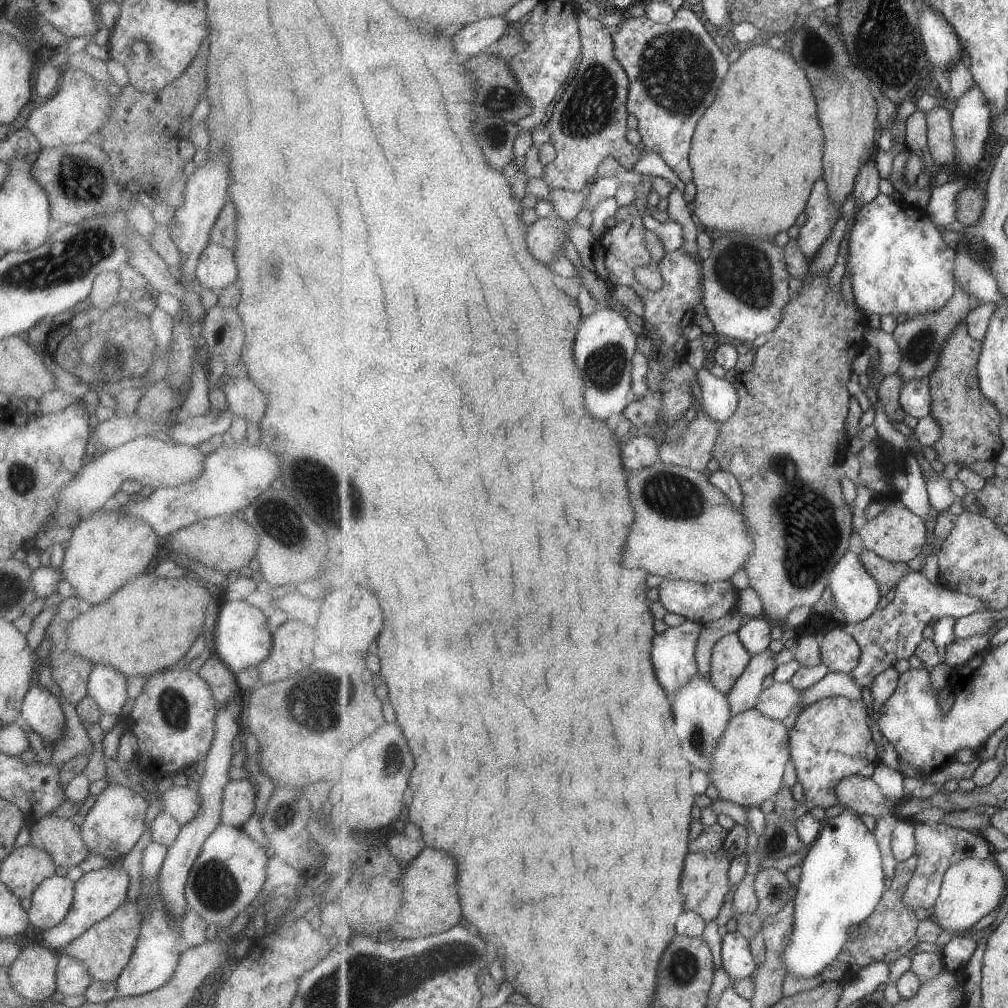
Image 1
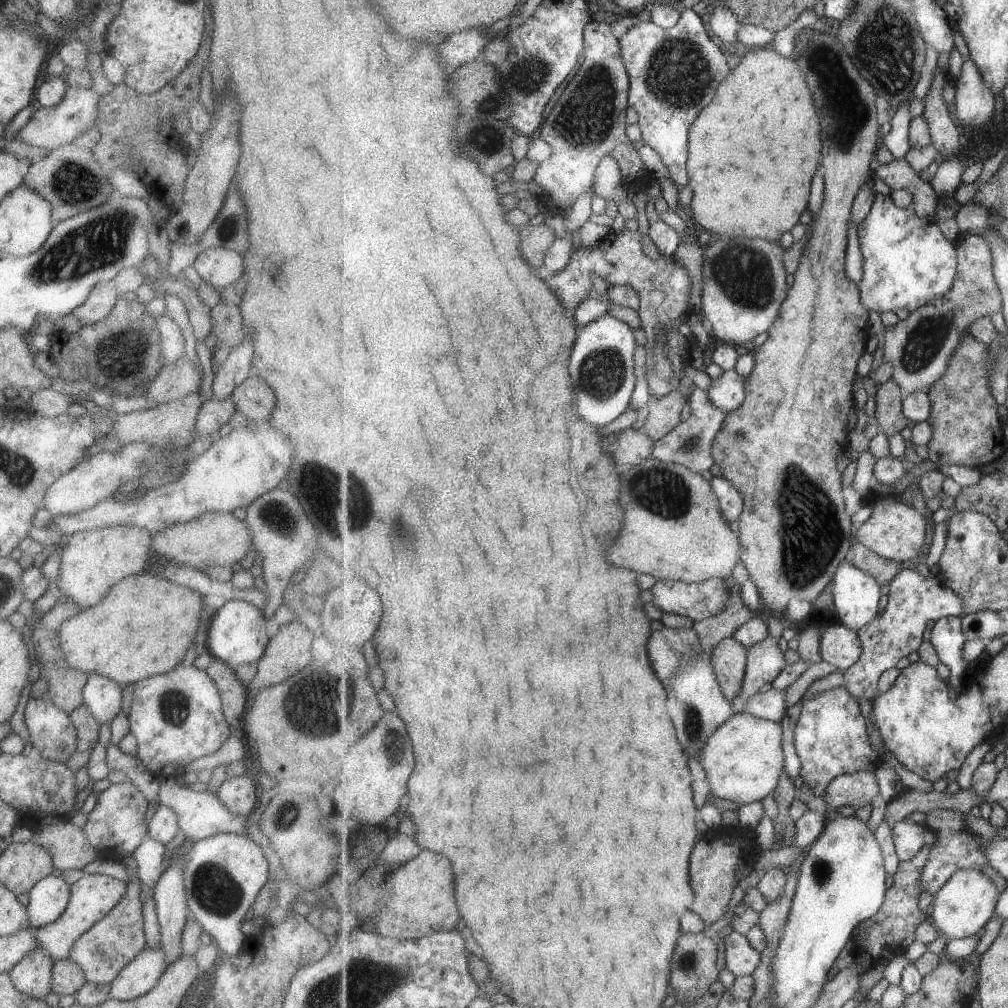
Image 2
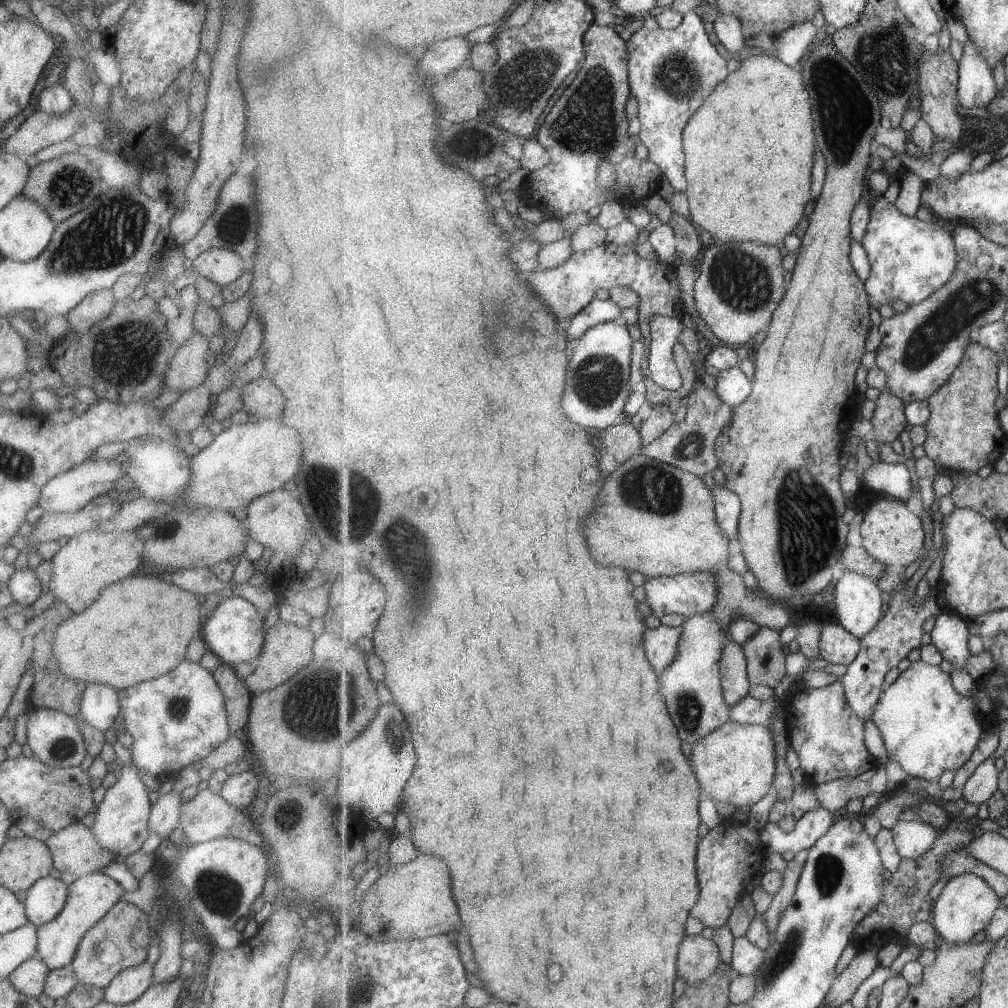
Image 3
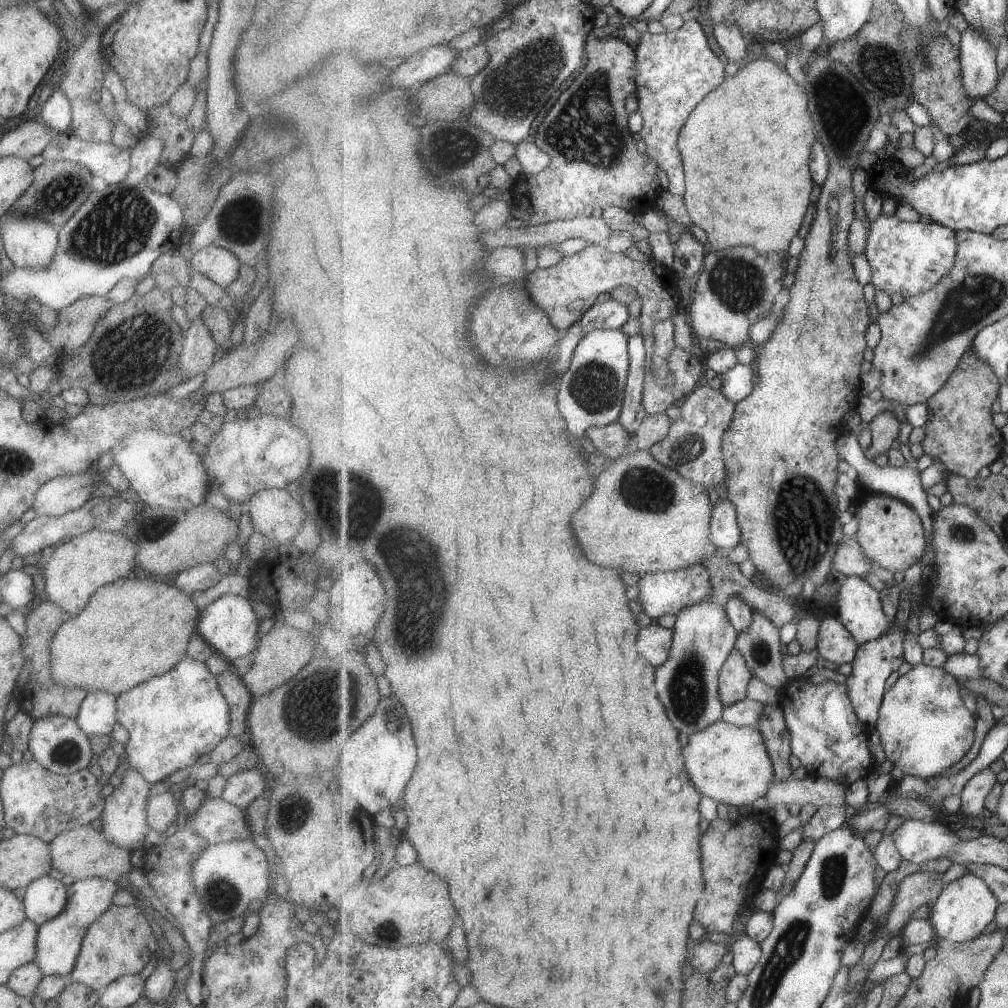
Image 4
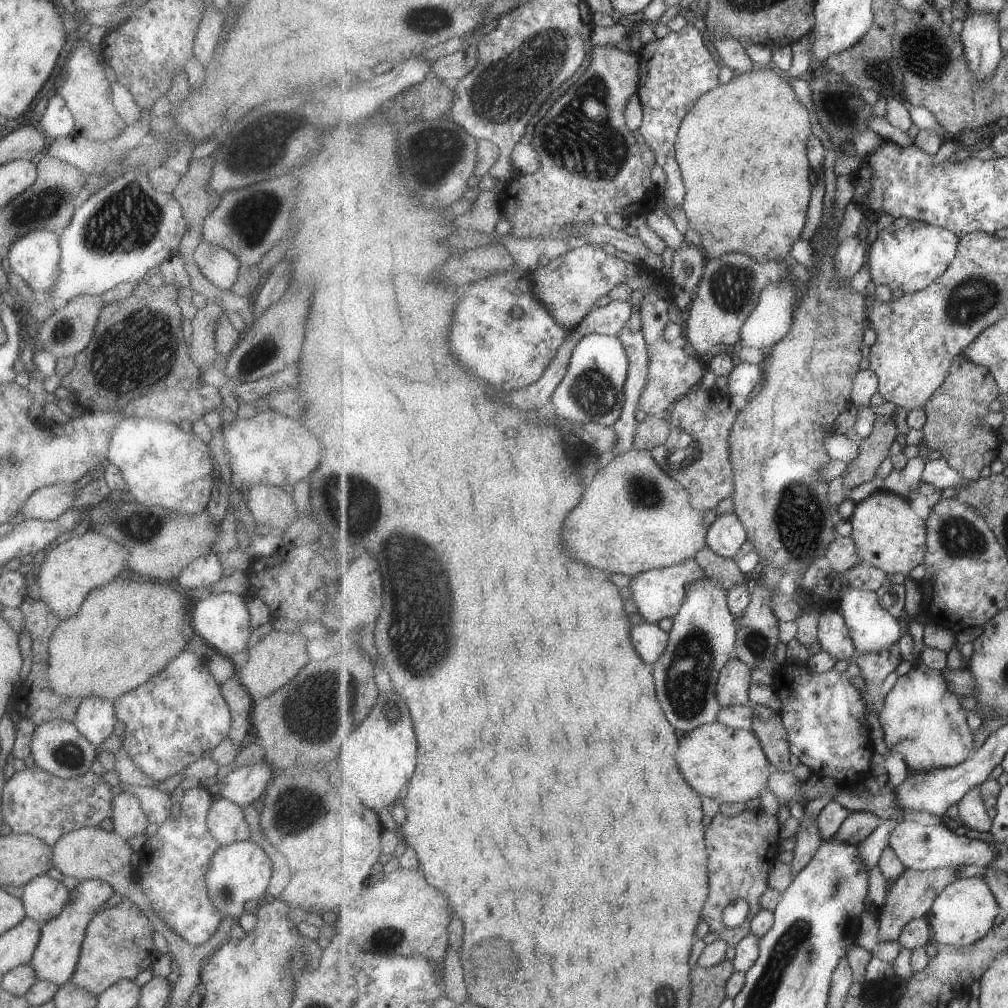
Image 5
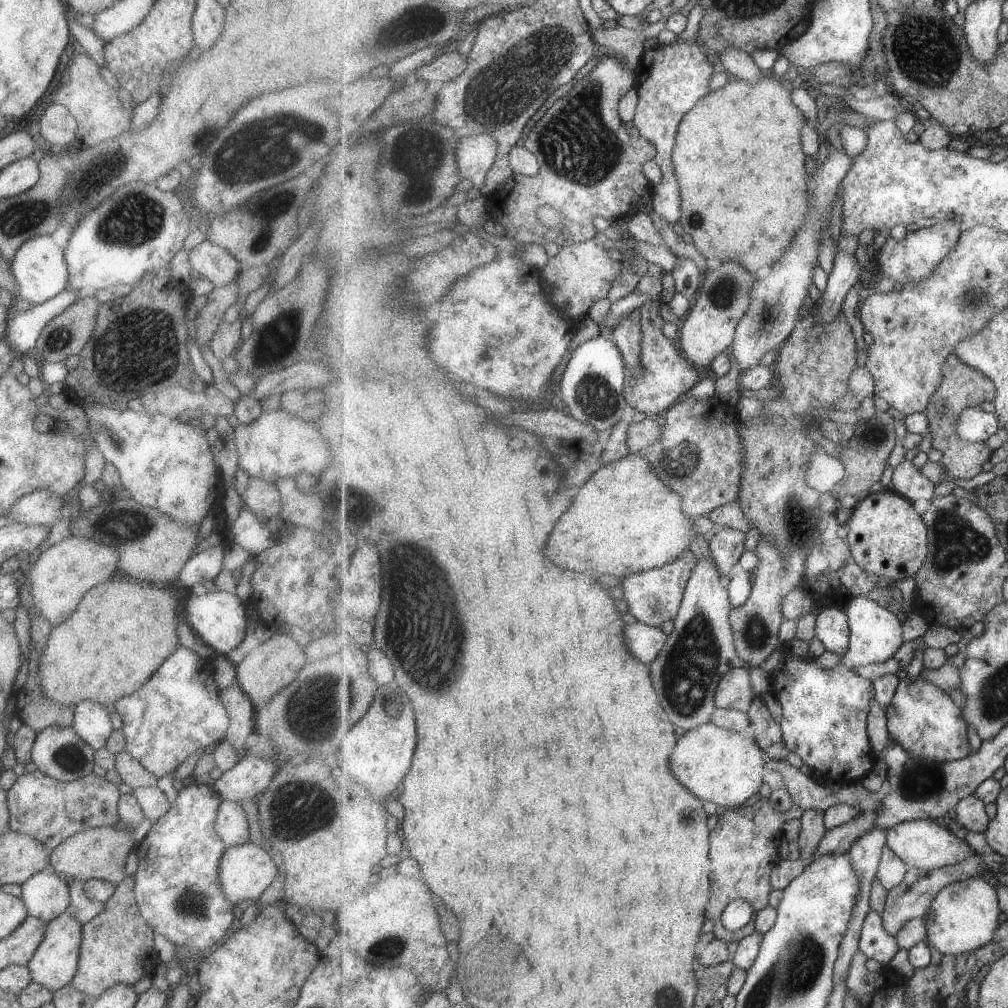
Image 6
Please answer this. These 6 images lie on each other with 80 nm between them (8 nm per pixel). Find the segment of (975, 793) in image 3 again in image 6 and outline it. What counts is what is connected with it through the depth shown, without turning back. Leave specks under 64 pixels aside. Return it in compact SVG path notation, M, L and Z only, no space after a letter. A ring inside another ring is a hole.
M967 795L956 806L957 817L954 825L963 827L973 832L985 833L990 827L992 819L986 811L986 804L977 796Z

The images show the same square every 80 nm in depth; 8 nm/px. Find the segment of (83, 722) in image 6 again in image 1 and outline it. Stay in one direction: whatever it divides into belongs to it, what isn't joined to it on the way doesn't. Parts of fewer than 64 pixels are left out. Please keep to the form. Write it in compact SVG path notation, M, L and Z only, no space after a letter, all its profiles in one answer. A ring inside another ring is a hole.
M97 663L92 665L88 674L86 694L89 695L101 709L102 714L117 716L121 706L127 699L125 679L119 671Z

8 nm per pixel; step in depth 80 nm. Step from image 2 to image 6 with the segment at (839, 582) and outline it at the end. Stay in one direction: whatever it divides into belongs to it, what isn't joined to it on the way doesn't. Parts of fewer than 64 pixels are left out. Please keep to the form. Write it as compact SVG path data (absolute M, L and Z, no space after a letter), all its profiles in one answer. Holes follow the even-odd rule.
M852 596L843 610L848 614L850 622L850 651L842 656L837 665L855 666L888 661L903 644L903 623L891 610L884 608L867 597Z

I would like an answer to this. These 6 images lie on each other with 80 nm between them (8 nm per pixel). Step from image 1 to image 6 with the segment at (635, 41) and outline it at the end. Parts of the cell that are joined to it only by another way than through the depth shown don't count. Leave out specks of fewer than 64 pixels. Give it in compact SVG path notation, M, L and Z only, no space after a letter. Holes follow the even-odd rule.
M677 36L672 43L660 45L655 48L649 45L641 56L641 60L635 68L637 72L638 104L635 110L635 118L632 123L639 134L647 137L657 147L654 160L661 168L663 178L661 182L650 190L653 210L660 214L670 225L679 221L682 215L682 190L676 175L674 165L674 148L679 125L685 115L712 91L712 81L715 70L709 62L710 54L694 41L685 42Z

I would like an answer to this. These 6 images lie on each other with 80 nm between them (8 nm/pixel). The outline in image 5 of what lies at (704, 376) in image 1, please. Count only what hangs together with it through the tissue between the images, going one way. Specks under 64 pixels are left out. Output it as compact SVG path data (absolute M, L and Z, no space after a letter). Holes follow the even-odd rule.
M740 362L728 376L727 391L733 399L741 401L749 397L757 384L765 380L763 364Z

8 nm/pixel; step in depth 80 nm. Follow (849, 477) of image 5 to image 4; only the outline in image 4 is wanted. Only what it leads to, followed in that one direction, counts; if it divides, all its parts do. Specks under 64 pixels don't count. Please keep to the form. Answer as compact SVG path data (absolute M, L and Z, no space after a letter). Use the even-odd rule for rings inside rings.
M887 410L876 414L869 426L872 429L872 445L866 455L872 461L872 458L875 458L878 454L884 453L887 455L892 449L893 442L899 436L901 422L893 412Z

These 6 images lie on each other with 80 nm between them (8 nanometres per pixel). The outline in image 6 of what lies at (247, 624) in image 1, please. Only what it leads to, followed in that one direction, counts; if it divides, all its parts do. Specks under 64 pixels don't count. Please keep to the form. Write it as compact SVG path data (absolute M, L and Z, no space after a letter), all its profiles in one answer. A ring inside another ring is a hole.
M214 588L203 595L191 594L185 604L189 628L196 638L213 649L214 655L225 656L244 639L247 604L242 602L235 593Z

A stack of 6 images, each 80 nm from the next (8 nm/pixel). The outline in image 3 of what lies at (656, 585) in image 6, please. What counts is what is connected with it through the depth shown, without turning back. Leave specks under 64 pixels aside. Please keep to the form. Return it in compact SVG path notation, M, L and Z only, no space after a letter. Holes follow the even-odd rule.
M685 573L674 577L661 575L649 578L649 582L645 584L647 600L655 612L662 615L679 614L686 618L712 612L718 601L719 589L718 576L715 573Z

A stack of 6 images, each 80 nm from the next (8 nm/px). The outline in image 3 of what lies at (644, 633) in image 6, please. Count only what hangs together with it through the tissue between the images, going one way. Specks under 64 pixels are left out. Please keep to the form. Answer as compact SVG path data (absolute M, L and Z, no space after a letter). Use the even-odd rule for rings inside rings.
M659 625L657 630L647 632L647 656L653 662L653 668L663 674L677 658L683 627Z

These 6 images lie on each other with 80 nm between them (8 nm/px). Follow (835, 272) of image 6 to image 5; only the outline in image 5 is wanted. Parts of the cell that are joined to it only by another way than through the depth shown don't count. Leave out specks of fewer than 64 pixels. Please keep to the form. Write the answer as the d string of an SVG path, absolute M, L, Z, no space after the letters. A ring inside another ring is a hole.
M857 235L843 241L834 260L838 279L851 280L861 270L863 262L867 261L869 253L867 249L865 241L858 238Z

